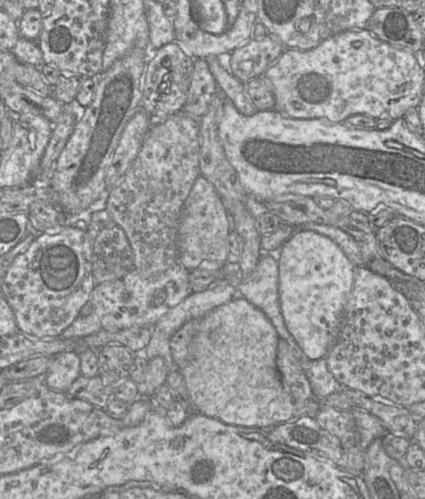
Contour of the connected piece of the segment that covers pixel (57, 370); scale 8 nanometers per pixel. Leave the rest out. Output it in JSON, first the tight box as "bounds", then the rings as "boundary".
{"bounds":[44,351,80,392],"boundary":[[[64,351],[52,357],[51,364],[44,374],[44,382],[49,388],[66,392],[80,375],[79,353]]]}

